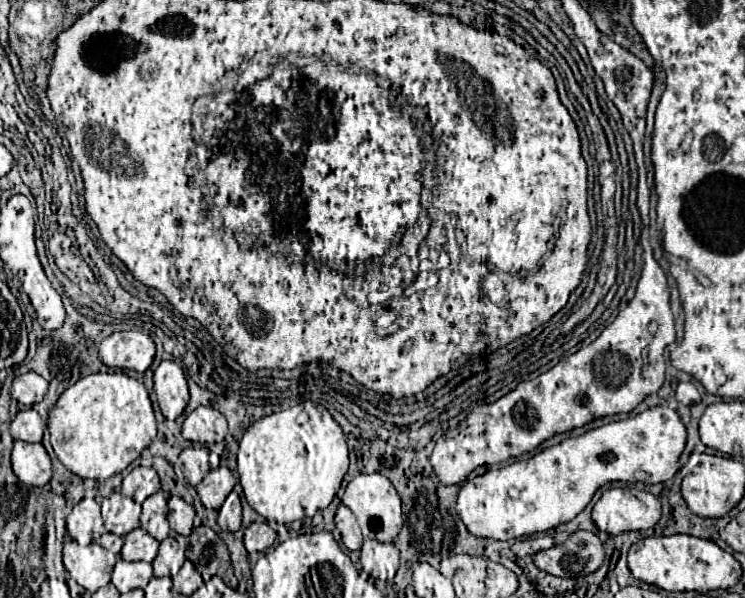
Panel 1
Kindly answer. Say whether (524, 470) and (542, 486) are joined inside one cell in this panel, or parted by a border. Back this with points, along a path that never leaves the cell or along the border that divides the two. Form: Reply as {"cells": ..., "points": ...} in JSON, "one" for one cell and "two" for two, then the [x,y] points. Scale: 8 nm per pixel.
{"cells":"one","points":[[533,482]]}

